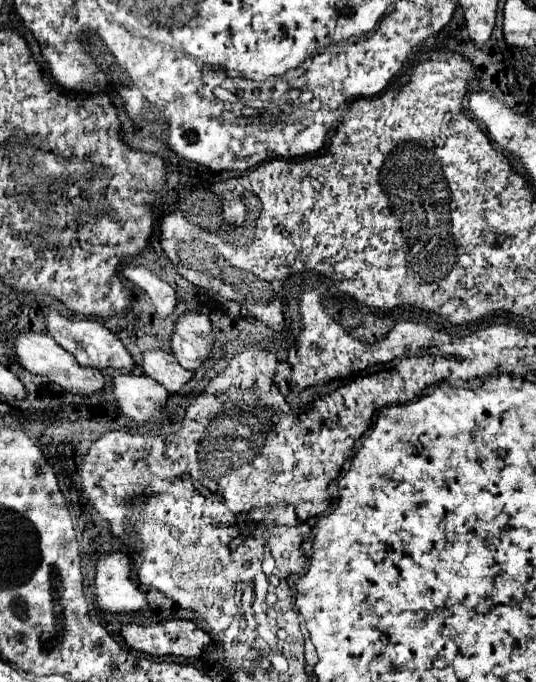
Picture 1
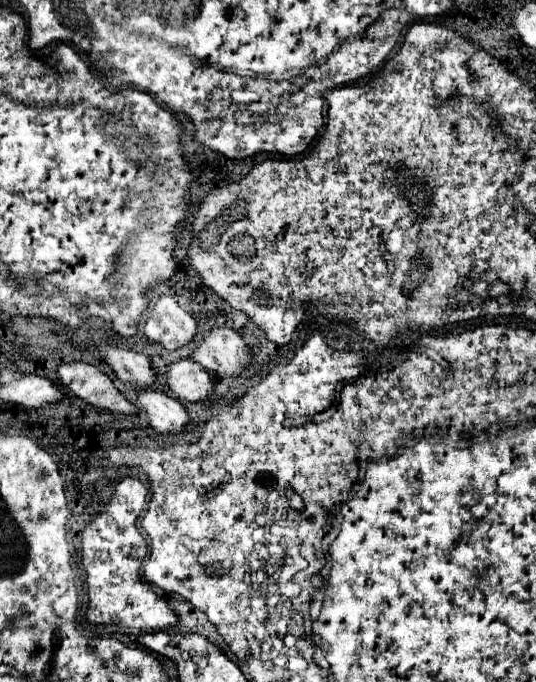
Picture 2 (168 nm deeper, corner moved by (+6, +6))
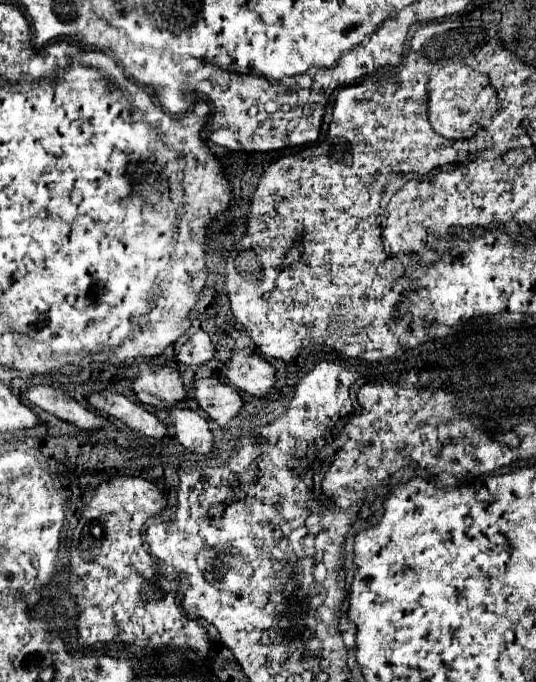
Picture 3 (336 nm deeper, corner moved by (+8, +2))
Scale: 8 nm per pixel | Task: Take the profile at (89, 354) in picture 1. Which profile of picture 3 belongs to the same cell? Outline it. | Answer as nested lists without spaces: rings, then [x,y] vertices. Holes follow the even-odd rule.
[[[138,362],[138,376],[134,378],[134,392],[142,404],[156,408],[172,408],[184,400],[184,384],[176,368],[152,366]]]

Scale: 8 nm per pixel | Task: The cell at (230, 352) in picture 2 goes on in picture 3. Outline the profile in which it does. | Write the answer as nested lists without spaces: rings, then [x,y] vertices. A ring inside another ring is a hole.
[[[234,350],[222,372],[228,384],[252,396],[264,396],[274,386],[276,374],[276,370],[262,356],[244,350]]]

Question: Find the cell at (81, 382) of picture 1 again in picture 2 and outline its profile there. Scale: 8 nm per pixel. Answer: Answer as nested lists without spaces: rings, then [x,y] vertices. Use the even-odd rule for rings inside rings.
[[[82,362],[62,364],[58,368],[60,382],[70,388],[78,398],[112,412],[120,414],[138,414],[138,408],[130,404],[112,384],[112,380],[102,374],[98,368]]]

